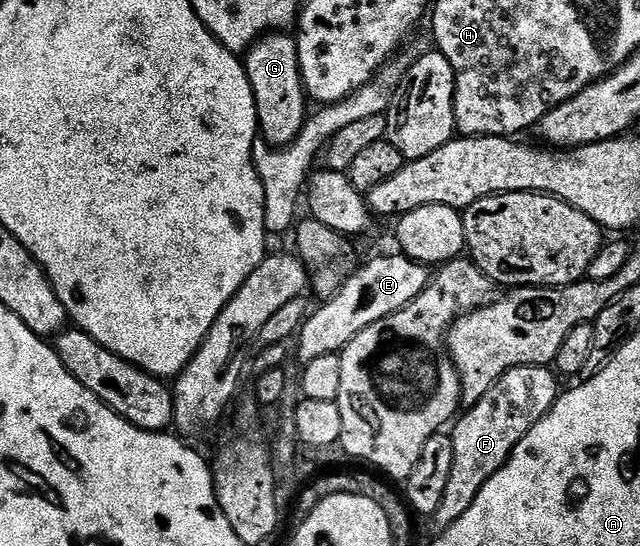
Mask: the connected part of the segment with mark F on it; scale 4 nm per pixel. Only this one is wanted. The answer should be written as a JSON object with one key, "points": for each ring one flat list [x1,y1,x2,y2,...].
{"points":[[523,364,502,374,496,385,481,400,471,405,464,417,461,415,455,421,450,432,454,446,454,466,450,466,450,479,446,482,442,502,430,518,431,523,437,524,437,529,448,528,462,518,470,506,474,506,478,490,486,486,489,478,508,461,514,446,518,446,518,442,522,442,522,438,526,438,532,427,552,409,562,391,559,382,557,373,551,367]]}

